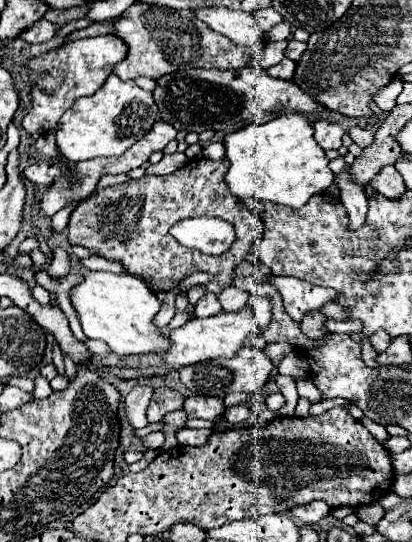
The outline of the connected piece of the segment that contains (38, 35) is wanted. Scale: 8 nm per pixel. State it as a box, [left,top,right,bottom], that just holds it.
[20,19,58,43]

